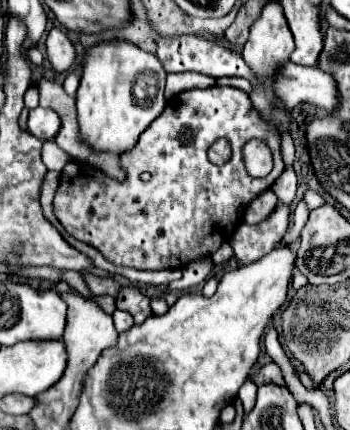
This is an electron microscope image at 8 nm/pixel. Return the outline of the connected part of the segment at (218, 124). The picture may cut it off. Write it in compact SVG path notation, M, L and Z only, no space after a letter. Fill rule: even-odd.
M233 86L185 90L167 102L163 114L155 118L151 126L141 134L137 146L121 156L121 166L127 172L125 182L109 178L101 170L93 170L89 164L69 162L63 168L59 190L53 200L55 216L73 238L91 244L117 266L129 266L137 270L185 268L191 260L213 254L223 242L227 242L235 228L241 224L247 204L281 176L285 164L281 160L279 144L281 138L257 116L257 112L251 108L249 96L243 90ZM219 138L227 138L233 150L231 160L223 166L215 166L207 160L209 146ZM253 138L267 140L273 154L273 172L265 178L249 176L243 164L243 146Z

